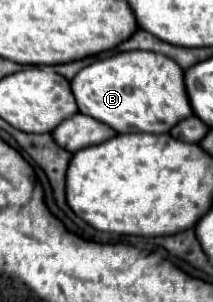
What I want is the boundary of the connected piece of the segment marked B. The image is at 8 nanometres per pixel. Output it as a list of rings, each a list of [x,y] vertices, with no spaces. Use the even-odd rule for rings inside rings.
[[[126,51],[84,67],[72,79],[72,91],[80,113],[110,125],[116,133],[168,133],[178,121],[192,115],[190,101],[186,101],[186,85],[182,85],[182,73],[184,69],[162,53]]]

